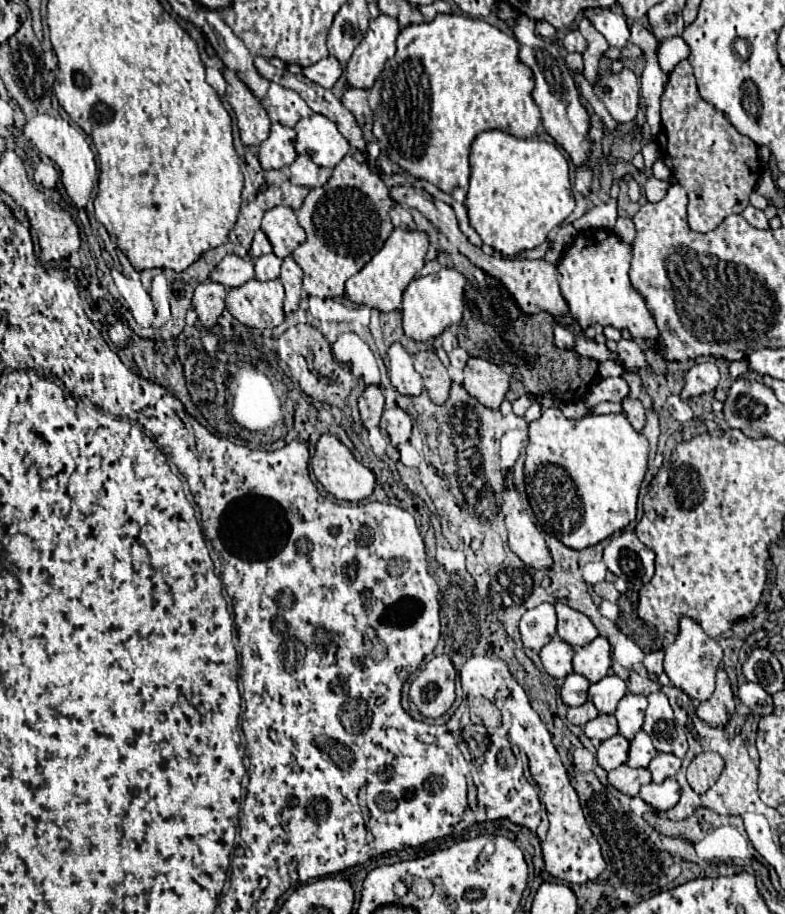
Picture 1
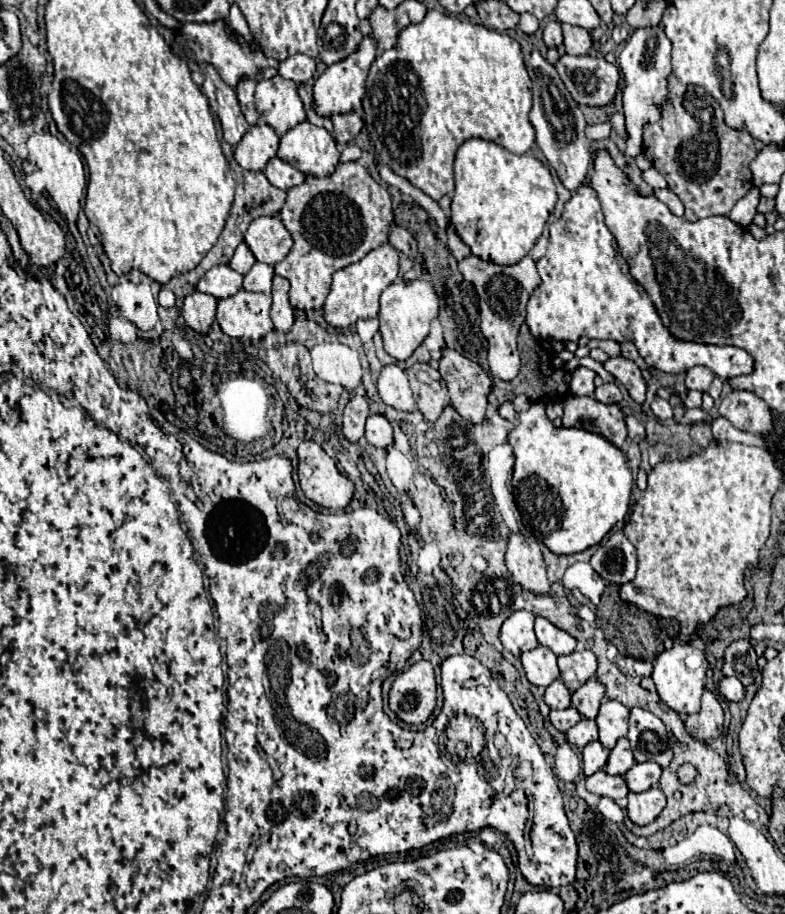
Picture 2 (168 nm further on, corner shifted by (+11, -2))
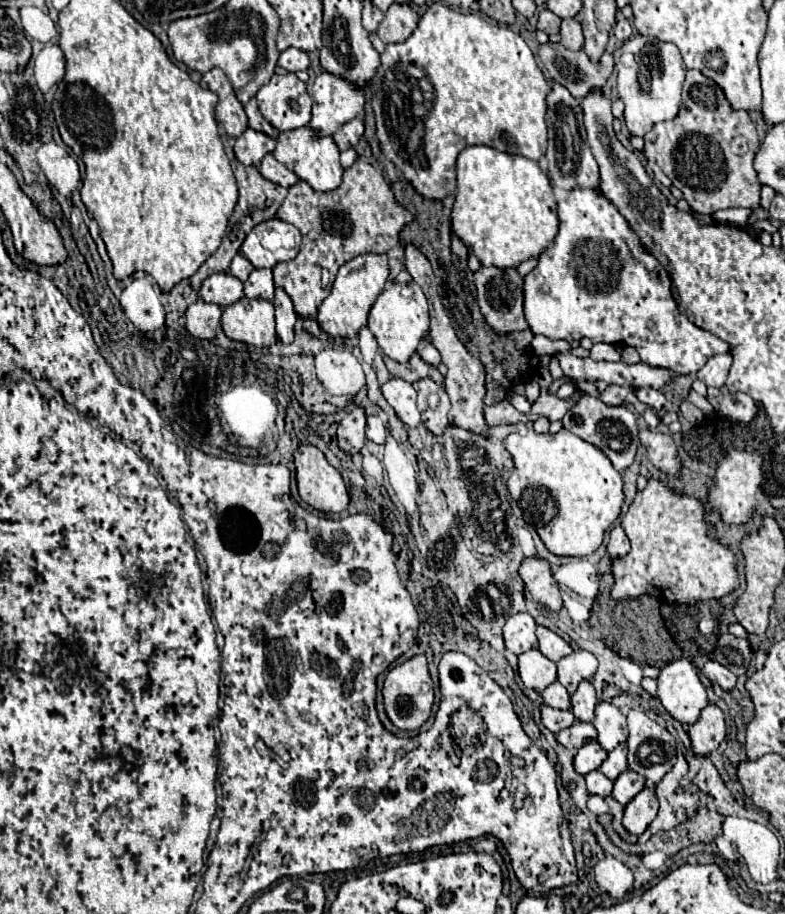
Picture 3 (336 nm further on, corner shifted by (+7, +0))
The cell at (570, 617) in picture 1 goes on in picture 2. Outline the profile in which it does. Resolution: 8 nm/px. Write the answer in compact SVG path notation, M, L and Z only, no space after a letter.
M535 618L535 636L539 640L541 646L553 650L557 656L563 656L563 654L571 654L575 650L575 638L569 636L567 632L555 628L549 620L545 618Z

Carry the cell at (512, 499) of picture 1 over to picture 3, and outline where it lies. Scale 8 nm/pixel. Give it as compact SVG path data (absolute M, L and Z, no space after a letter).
M539 556L523 558L523 562L519 566L519 576L537 602L541 602L543 606L547 606L555 612L561 610L563 602L561 602L559 586L555 582L555 578L551 574L551 566L545 558L539 558Z

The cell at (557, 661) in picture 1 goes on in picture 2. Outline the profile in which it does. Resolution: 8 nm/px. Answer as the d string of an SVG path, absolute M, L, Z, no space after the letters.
M537 646L535 650L523 652L521 654L521 664L525 670L527 680L533 686L549 686L553 680L559 678L559 668L557 668L557 656L545 648Z

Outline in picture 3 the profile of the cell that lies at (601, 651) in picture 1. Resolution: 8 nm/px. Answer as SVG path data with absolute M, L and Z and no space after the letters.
M575 650L573 654L557 662L557 680L573 694L581 680L589 680L597 670L597 658L587 650Z

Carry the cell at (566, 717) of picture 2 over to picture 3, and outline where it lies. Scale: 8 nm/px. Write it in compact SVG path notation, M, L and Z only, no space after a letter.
M543 706L541 708L541 720L553 734L557 734L559 730L569 728L575 722L575 716L571 710L555 710L551 706Z

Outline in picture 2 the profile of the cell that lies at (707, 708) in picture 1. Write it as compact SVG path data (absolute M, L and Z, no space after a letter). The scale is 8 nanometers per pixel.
M705 690L701 698L701 710L697 714L687 716L685 730L695 740L707 742L711 738L719 738L723 732L723 708L713 696L713 692Z

